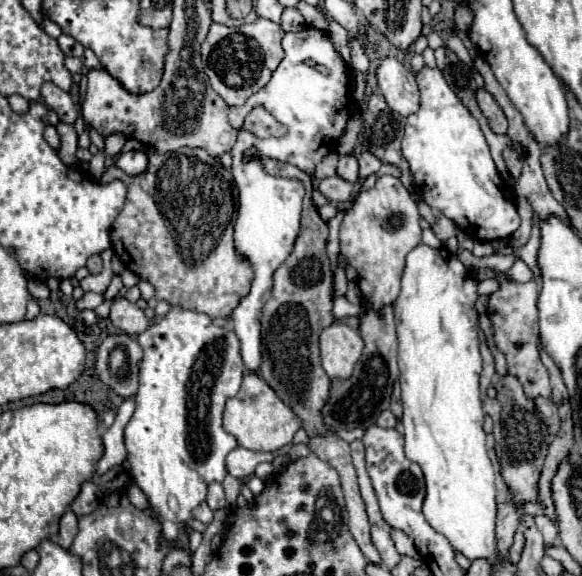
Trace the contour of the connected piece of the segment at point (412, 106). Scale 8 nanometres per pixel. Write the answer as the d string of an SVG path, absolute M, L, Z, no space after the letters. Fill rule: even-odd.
M384 57L376 77L380 77L380 89L388 89L384 91L384 97L390 109L398 111L402 117L418 111L420 93L414 81L414 73L408 71L400 61L394 57Z

